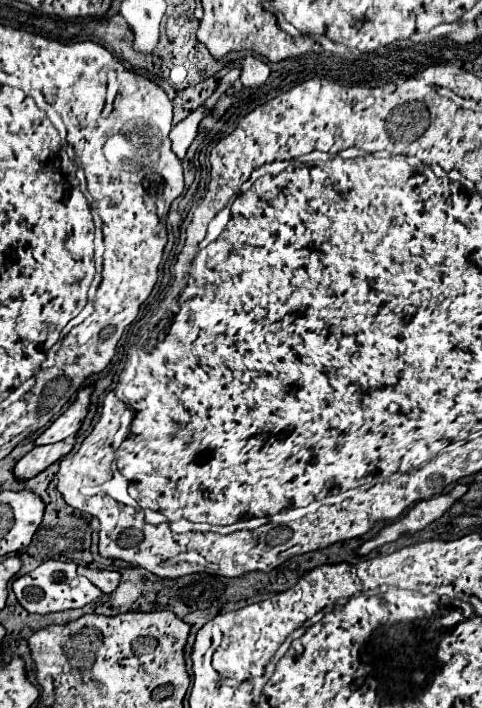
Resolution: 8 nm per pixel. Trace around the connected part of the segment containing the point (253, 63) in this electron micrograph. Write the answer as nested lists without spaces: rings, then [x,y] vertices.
[[[247,55],[241,67],[241,83],[245,87],[261,87],[269,77],[269,67],[261,59]]]

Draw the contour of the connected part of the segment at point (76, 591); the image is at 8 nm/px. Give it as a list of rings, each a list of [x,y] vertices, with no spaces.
[[[53,559],[41,563],[35,571],[23,577],[17,577],[13,581],[13,593],[17,595],[17,601],[29,613],[41,613],[41,615],[85,607],[87,603],[103,595],[93,583],[89,583],[89,579],[77,575],[77,563],[63,563],[63,561],[53,561]]]

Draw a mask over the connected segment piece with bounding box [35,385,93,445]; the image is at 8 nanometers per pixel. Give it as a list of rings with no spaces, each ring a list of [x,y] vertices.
[[[93,385],[81,389],[77,393],[77,399],[69,405],[69,409],[65,409],[49,429],[45,429],[37,439],[35,445],[47,445],[47,443],[57,443],[67,439],[69,435],[77,433],[81,429],[81,423],[89,411],[89,403],[91,403],[91,393],[93,393]]]

